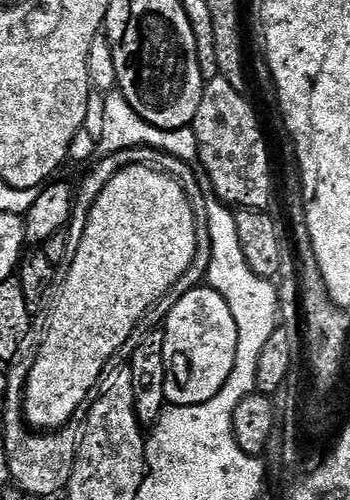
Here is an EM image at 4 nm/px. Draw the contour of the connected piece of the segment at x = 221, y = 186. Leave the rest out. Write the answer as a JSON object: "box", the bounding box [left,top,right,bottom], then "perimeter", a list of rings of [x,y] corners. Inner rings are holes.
{"box":[193,76,271,210],"perimeter":[[[221,76],[204,85],[193,123],[199,149],[198,165],[203,168],[205,178],[207,173],[210,189],[225,205],[240,210],[267,210],[271,202],[271,158],[267,155],[259,118],[247,103],[247,96]]]}

